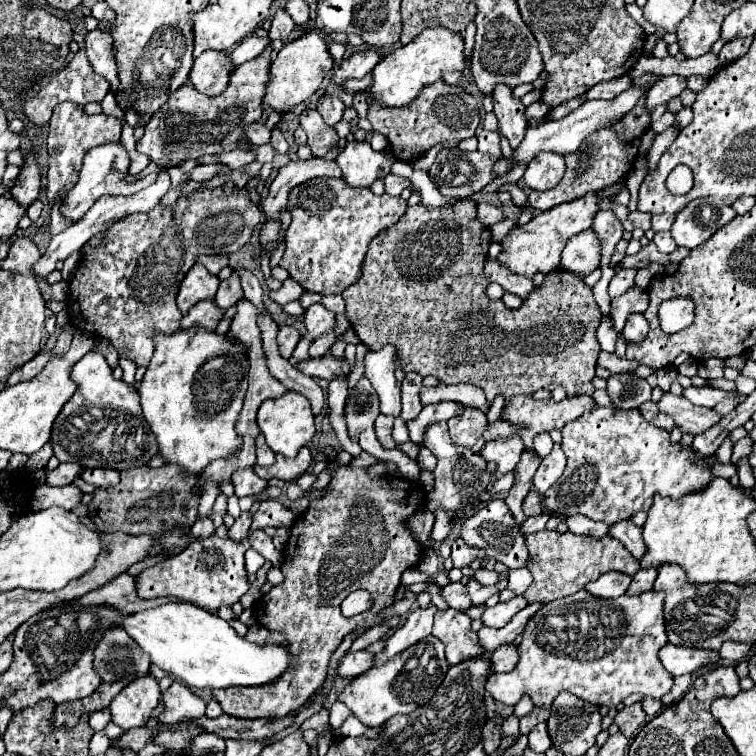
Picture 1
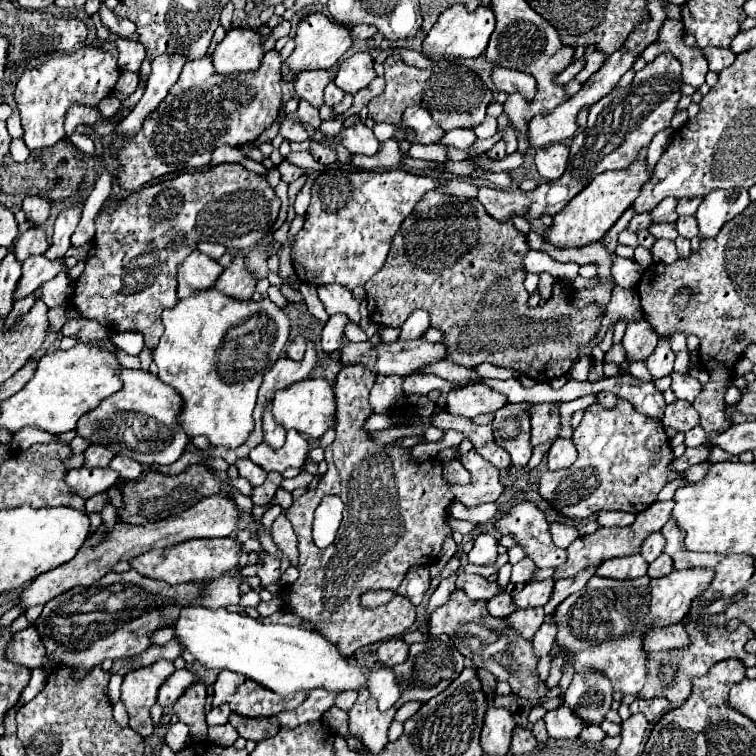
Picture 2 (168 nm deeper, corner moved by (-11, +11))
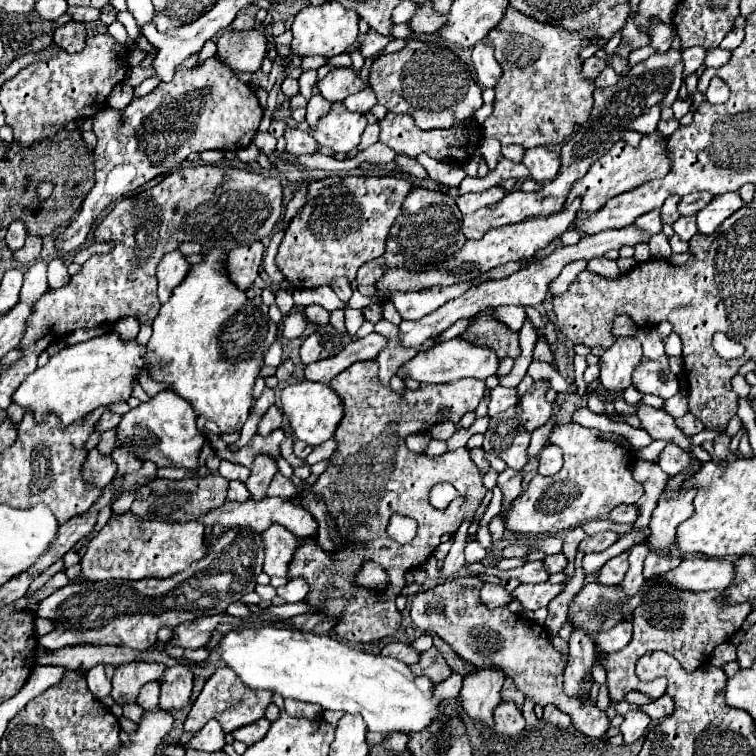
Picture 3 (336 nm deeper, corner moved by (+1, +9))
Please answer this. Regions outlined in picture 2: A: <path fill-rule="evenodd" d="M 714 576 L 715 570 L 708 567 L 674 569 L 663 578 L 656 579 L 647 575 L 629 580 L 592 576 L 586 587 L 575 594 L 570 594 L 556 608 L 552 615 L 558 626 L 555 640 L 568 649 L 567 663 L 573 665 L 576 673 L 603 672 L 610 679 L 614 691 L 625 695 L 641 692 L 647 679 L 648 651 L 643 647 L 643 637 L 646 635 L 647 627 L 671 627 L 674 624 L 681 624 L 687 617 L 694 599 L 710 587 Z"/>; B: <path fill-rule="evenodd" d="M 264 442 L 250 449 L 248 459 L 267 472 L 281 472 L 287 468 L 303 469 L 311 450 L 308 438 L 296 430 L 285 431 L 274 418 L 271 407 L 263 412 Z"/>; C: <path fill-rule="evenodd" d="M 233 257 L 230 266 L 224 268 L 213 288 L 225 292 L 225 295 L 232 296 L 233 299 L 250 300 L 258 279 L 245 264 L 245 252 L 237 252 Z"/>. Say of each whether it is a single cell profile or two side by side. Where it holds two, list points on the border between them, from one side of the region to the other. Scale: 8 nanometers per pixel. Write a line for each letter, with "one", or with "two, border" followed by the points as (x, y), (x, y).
A: one
B: two, border (287, 431), (280, 447), (274, 448), (265, 440)
C: one

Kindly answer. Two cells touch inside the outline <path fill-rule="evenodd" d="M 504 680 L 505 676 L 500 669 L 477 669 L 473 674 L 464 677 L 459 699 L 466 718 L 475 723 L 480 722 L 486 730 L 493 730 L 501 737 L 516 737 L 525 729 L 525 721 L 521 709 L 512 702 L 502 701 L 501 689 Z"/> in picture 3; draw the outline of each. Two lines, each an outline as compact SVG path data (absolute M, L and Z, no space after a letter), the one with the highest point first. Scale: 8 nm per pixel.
M477 669L473 674L465 676L460 691L461 708L464 716L475 723L481 723L486 730L494 726L493 713L502 701L501 689L505 676L500 669Z
M500 702L493 713L493 731L501 737L516 737L525 729L521 709L512 702Z

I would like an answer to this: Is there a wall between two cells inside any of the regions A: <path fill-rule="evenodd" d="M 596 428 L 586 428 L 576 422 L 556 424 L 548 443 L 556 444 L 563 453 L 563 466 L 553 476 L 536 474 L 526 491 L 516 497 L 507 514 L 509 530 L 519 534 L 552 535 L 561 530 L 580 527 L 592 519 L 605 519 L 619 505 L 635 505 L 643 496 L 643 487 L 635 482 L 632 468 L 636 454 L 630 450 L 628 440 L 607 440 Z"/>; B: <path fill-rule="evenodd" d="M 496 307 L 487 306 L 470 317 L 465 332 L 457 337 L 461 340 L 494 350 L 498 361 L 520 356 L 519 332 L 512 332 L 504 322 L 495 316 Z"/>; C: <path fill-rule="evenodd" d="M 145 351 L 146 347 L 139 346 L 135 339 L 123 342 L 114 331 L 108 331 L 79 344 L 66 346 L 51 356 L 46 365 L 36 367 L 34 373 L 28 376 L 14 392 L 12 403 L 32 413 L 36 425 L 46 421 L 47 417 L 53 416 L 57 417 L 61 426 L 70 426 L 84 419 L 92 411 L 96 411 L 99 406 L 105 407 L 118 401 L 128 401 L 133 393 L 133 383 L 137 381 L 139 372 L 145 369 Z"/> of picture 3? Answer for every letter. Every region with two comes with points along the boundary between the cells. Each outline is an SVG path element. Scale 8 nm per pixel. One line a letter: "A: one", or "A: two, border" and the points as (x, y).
A: one
B: one
C: one

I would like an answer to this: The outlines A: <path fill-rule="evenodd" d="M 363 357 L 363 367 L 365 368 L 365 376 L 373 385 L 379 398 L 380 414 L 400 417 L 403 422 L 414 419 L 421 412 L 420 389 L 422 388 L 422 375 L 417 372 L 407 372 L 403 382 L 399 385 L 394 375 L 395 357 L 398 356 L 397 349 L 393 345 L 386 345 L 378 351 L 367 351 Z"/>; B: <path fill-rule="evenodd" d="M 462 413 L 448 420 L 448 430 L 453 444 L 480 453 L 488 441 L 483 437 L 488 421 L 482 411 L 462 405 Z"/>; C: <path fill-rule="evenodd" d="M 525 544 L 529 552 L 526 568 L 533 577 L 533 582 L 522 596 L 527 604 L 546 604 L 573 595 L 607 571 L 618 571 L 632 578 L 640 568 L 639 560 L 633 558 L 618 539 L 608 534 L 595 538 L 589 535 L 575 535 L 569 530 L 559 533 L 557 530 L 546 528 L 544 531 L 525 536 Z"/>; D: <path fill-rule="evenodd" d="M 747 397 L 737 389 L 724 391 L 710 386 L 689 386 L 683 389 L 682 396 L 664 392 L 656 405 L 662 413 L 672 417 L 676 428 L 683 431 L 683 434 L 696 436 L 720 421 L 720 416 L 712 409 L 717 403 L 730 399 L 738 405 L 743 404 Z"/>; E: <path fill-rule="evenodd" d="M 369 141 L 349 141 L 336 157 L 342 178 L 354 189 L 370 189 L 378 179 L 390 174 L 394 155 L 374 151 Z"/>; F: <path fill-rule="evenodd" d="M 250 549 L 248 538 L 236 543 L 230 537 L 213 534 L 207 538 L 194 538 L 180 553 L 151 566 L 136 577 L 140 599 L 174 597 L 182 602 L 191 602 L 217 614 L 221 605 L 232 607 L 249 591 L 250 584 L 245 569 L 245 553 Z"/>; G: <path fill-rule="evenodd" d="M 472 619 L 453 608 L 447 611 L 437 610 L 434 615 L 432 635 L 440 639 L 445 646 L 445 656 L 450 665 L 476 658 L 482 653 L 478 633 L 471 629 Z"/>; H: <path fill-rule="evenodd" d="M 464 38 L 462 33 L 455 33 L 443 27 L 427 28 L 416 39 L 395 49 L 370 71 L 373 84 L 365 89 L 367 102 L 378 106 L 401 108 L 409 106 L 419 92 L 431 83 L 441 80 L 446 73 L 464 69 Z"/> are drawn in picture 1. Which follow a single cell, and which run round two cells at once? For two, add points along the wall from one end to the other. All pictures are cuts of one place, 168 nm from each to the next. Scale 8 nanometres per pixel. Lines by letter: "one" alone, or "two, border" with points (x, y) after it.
A: two, border (399, 385), (401, 392), (400, 415)
B: one
C: one
D: two, border (681, 396), (684, 396), (694, 404), (711, 408)
E: one
F: one
G: one
H: one

